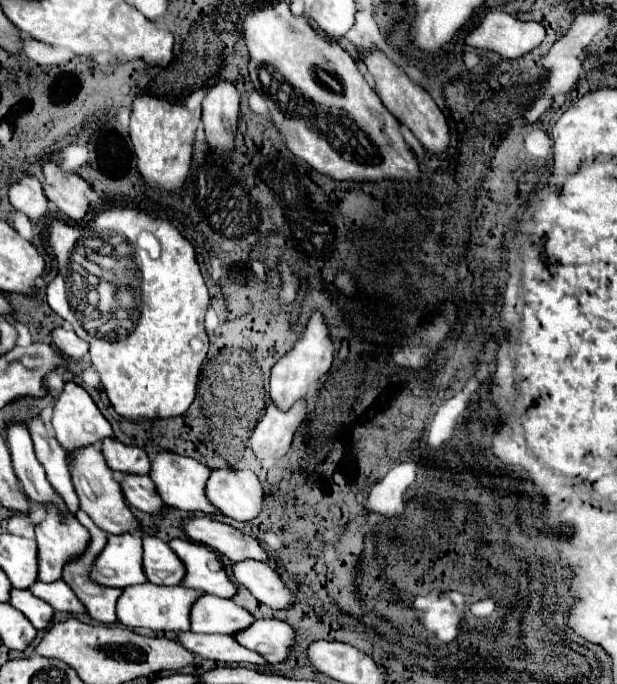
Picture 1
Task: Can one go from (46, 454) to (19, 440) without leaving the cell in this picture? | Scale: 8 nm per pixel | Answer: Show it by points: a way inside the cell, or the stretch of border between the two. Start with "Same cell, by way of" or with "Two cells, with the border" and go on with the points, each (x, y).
Two cells, with the border (27, 427), (34, 444), (37, 460), (45, 469), (49, 484), (64, 499), (68, 511)

